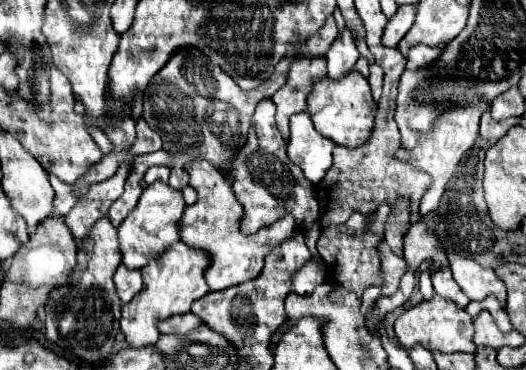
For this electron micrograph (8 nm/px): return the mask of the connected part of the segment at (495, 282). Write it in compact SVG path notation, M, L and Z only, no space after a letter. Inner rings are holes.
M447 241L443 243L443 247L447 251L447 259L449 259L449 265L453 269L453 277L469 299L481 301L489 293L493 293L499 299L499 303L505 305L503 281L499 281L499 277L495 275L493 269L485 269L477 261L463 257Z

